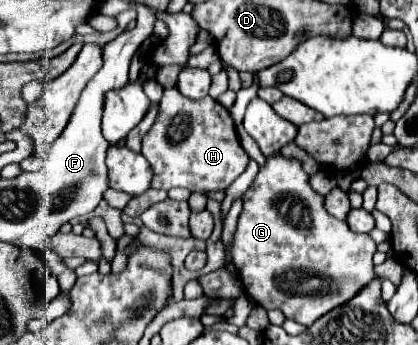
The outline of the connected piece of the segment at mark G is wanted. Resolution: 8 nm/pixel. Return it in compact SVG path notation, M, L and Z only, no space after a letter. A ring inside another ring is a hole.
M280 153L278 157L266 159L266 165L242 199L244 209L232 249L234 265L248 297L264 309L282 311L286 319L304 327L310 327L322 313L350 301L368 283L378 279L372 263L372 255L376 253L372 237L354 233L346 221L330 217L322 205L324 197L310 189L308 177L296 159L284 159ZM294 271L324 275L328 283L320 293L288 293L282 289L282 281L284 275Z

